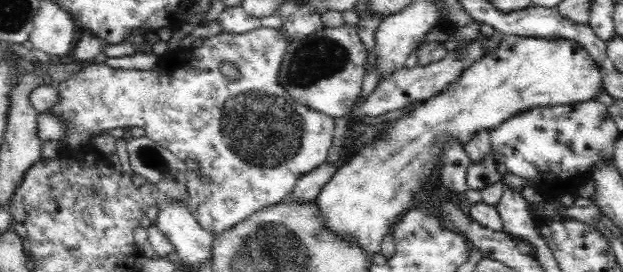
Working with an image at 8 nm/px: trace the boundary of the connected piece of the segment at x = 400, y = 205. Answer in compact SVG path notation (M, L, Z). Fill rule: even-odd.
M509 35L499 40L498 46L477 60L437 97L420 103L407 116L397 119L391 127L383 129L371 143L366 144L346 164L341 164L335 175L318 191L314 199L316 217L322 229L336 241L350 241L358 245L365 255L380 253L382 237L393 223L409 208L413 194L421 189L425 178L434 179L441 161L441 144L447 136L459 136L464 143L478 129L491 131L509 116L531 107L555 107L597 100L603 93L601 72L593 58L579 42L567 38L544 38Z

